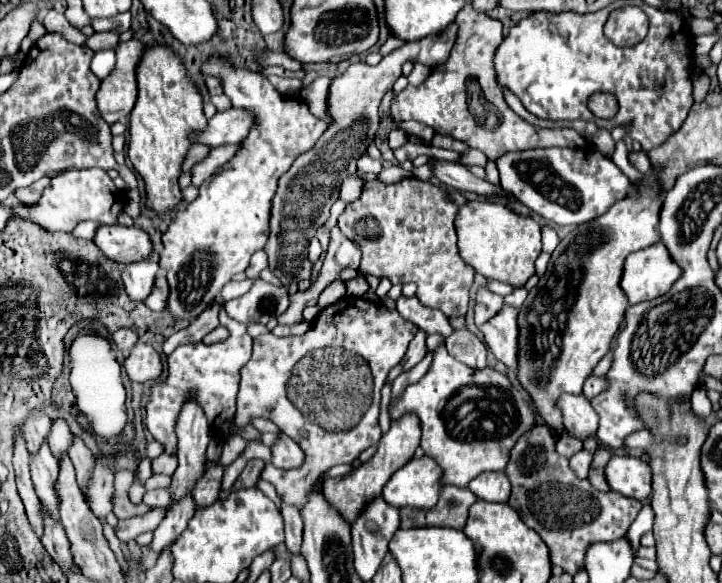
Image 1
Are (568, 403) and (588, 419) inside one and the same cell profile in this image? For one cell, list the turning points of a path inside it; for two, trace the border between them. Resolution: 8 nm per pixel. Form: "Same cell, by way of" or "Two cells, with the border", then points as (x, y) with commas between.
Same cell, by way of (580, 408)

